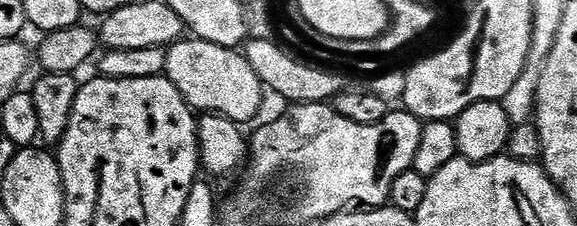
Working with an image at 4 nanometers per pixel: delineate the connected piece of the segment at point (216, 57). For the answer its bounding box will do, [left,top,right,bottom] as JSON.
[164,37,266,125]

